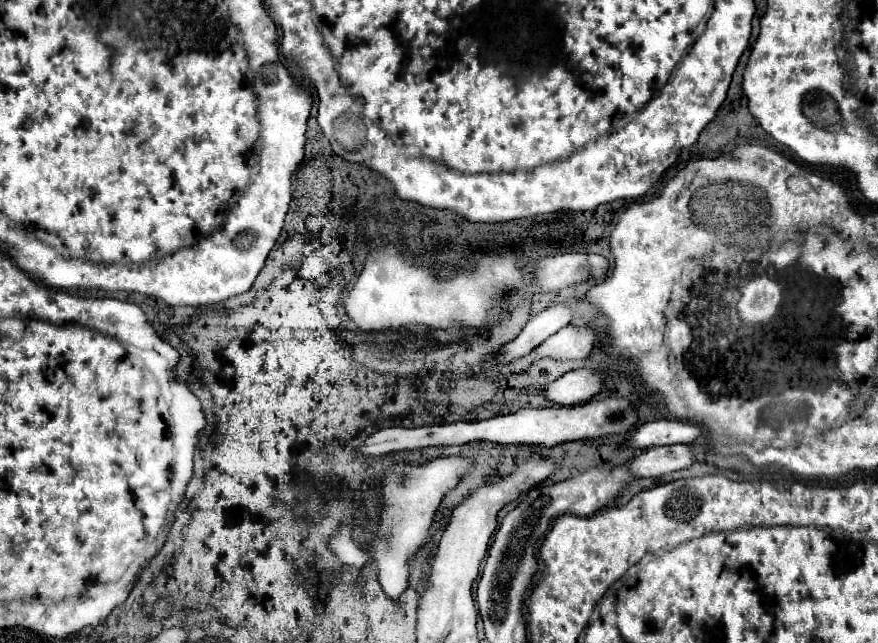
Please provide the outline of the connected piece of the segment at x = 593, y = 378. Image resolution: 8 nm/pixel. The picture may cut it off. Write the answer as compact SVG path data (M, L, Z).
M573 370L563 374L559 380L549 382L541 392L543 396L559 406L575 406L589 402L603 386L603 374L593 370Z

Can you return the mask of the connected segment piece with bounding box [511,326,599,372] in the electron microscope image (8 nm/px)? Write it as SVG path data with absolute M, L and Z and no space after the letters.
M565 326L557 334L547 338L541 346L537 346L529 356L513 360L511 372L525 372L533 362L537 362L541 358L553 358L553 360L587 358L597 340L599 340L597 330Z

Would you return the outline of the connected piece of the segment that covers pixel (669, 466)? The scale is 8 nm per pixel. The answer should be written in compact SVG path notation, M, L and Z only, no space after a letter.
M685 444L655 446L635 456L627 466L639 478L659 478L667 472L683 470L693 464L693 454Z

